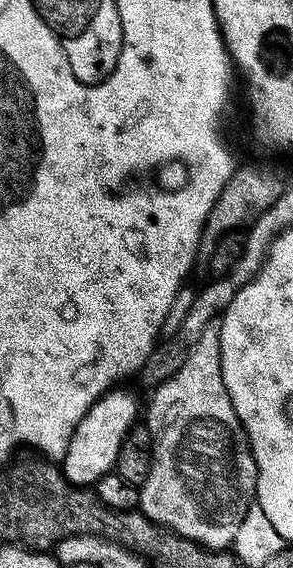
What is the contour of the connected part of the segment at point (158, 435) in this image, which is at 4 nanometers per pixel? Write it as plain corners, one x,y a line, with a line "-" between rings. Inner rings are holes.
216,321
203,328
199,340
190,348
187,360
183,360
183,368
150,394
153,395
149,398
147,425
153,441
153,459
151,472
147,472
147,480
143,480
139,488
141,513
155,520
155,524
198,542
208,550
229,550
257,493
257,465
249,450
249,438
243,424
239,416
235,416
231,396
227,396
227,384
223,384
221,331

